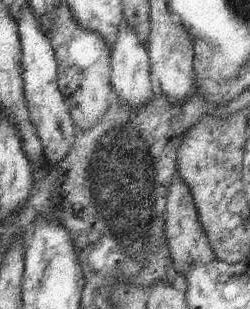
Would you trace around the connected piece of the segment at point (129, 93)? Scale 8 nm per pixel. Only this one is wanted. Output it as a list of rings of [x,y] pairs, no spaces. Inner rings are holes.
[[[129,23],[116,34],[116,40],[114,40],[111,47],[111,66],[113,69],[111,82],[114,95],[126,100],[128,106],[132,106],[132,108],[140,108],[142,104],[148,104],[148,100],[152,99],[154,93],[150,92],[150,82],[148,82],[148,76],[150,76],[150,72],[148,72],[148,54],[142,48],[139,34]]]

